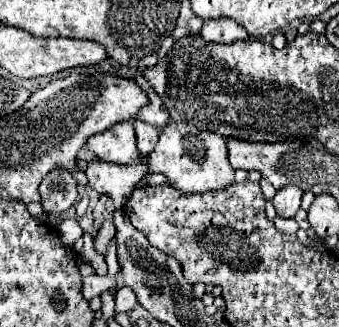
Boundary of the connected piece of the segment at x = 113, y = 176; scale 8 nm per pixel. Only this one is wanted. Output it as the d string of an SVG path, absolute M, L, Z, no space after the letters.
M101 160L91 162L85 170L89 186L99 194L111 194L113 202L117 202L117 208L121 208L129 200L129 194L135 190L137 182L145 176L145 172L145 162L139 162L135 166L119 166Z

